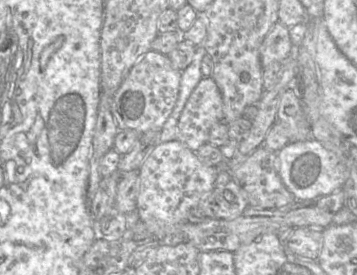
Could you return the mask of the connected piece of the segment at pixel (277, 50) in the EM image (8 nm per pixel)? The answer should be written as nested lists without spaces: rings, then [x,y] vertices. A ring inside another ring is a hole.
[[[280,22],[274,24],[265,36],[259,52],[262,68],[272,62],[283,62],[292,56],[295,47],[291,43],[289,28]]]

